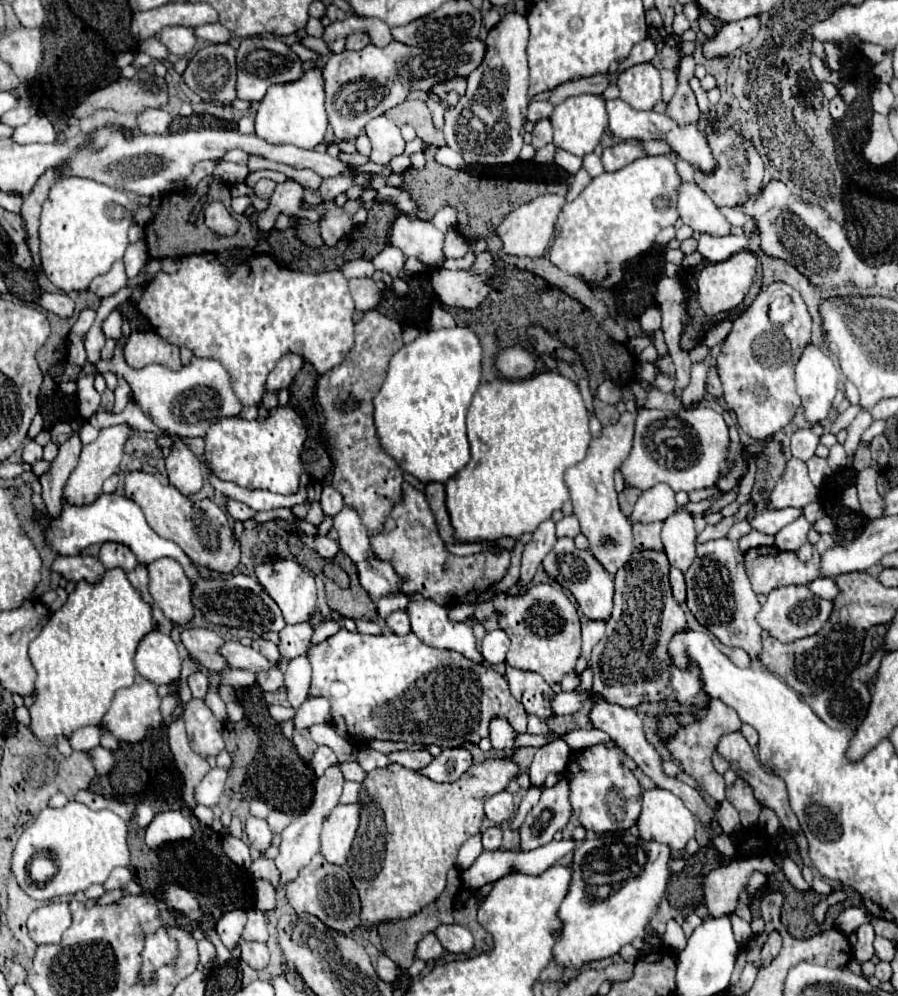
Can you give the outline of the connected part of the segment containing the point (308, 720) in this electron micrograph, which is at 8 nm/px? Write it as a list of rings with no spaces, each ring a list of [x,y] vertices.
[[[308,698],[294,716],[294,728],[302,730],[312,724],[328,722],[328,698]]]

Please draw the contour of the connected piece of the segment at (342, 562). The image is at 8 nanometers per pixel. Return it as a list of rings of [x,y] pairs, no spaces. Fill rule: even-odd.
[[[338,552],[336,558],[332,558],[334,564],[338,564],[342,570],[348,572],[350,576],[350,588],[342,590],[338,588],[332,580],[324,578],[324,586],[326,586],[326,602],[328,606],[338,612],[344,618],[356,618],[356,620],[378,620],[376,614],[376,606],[374,602],[368,598],[368,594],[364,594],[364,588],[358,584],[356,578],[356,566],[352,566],[352,560],[344,554]]]

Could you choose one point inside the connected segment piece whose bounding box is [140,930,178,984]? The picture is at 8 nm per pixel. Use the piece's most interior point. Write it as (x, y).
(160, 949)

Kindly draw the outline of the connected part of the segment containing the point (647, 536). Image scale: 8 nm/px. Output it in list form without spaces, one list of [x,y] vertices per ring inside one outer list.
[[[652,522],[652,524],[634,524],[634,546],[638,550],[662,550],[662,540],[660,540],[660,530],[662,522]]]

